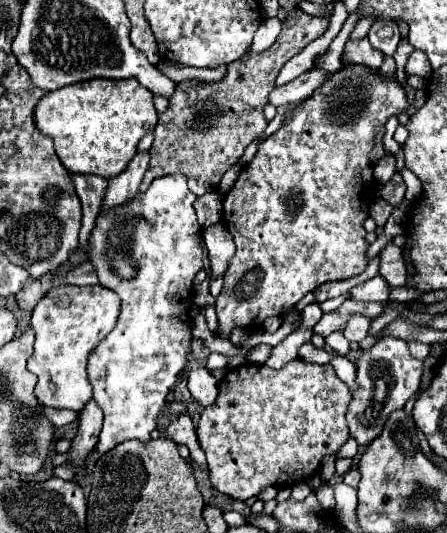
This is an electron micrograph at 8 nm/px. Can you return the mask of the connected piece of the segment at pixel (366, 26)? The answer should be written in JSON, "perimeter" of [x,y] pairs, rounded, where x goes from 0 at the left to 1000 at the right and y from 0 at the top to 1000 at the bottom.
{"perimeter":[[[834,30],[805,34],[805,38],[801,38],[801,45],[796,45],[796,53],[787,56],[783,71],[814,71],[814,68],[823,64],[823,56],[828,56],[828,49],[834,45],[834,38]]]}

